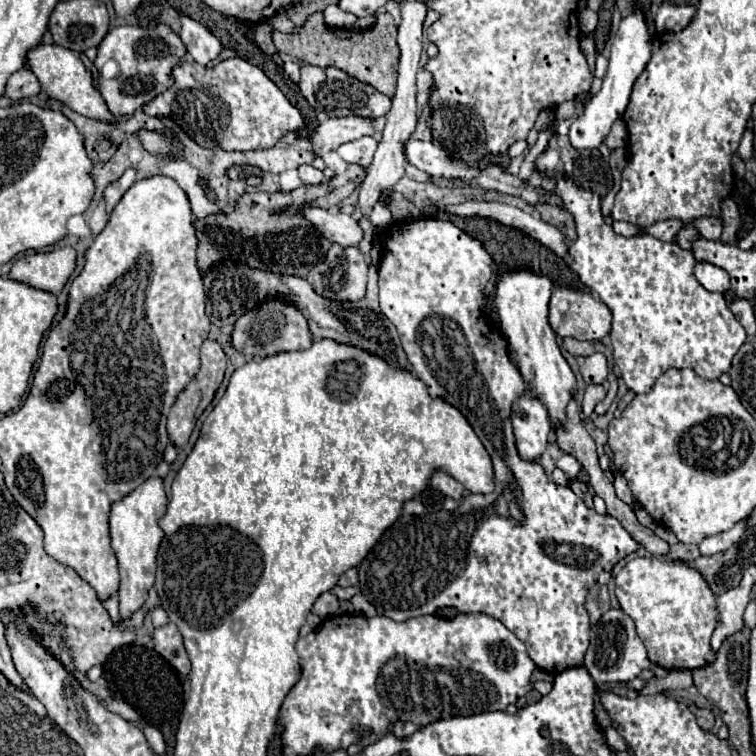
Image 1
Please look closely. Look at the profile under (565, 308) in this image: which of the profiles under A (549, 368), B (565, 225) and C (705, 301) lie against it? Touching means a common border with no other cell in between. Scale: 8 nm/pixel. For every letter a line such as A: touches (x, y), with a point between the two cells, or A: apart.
A: touches (548, 313)
B: apart
C: touches (604, 304)

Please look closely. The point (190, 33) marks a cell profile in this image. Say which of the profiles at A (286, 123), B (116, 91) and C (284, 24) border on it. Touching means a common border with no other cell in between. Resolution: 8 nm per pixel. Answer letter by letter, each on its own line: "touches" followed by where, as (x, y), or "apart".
A: touches (200, 64)
B: touches (182, 42)
C: apart

